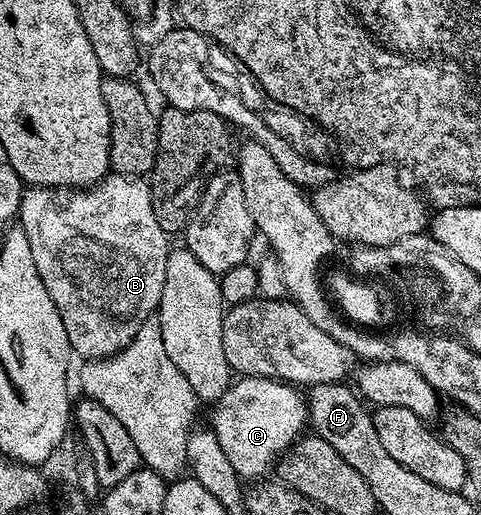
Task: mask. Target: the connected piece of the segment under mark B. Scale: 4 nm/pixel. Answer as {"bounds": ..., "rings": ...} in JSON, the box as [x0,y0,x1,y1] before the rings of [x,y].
{"bounds":[17,174,171,360],"rings":[[[107,174],[105,179],[85,189],[67,189],[64,187],[32,187],[27,186],[22,192],[22,200],[18,206],[17,222],[28,233],[28,245],[32,245],[32,257],[36,260],[36,269],[40,273],[40,281],[44,281],[44,289],[48,289],[48,297],[52,297],[52,305],[60,313],[64,321],[64,333],[68,333],[71,352],[75,356],[83,355],[83,360],[106,359],[124,349],[140,333],[140,325],[158,310],[161,289],[164,287],[165,262],[171,251],[171,244],[166,244],[168,233],[160,229],[160,221],[156,221],[156,213],[152,209],[152,193],[149,182],[137,175]]]}

